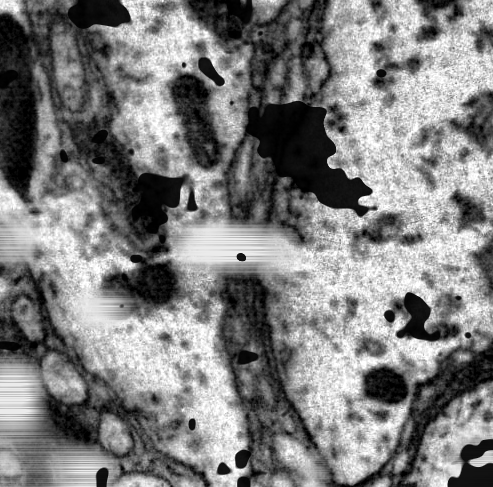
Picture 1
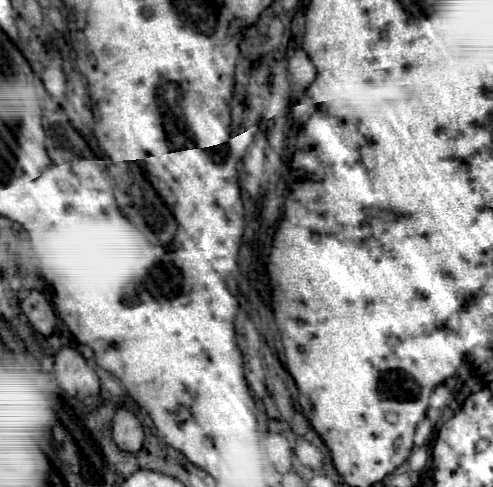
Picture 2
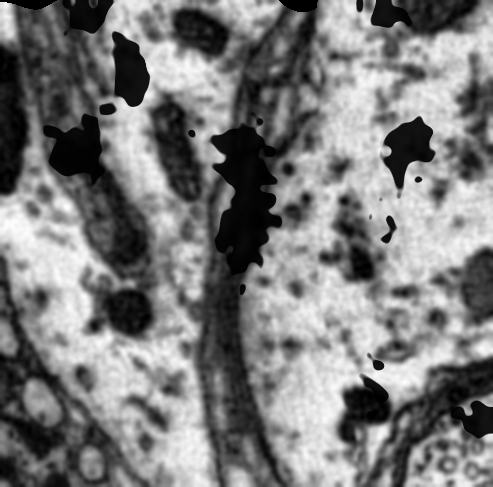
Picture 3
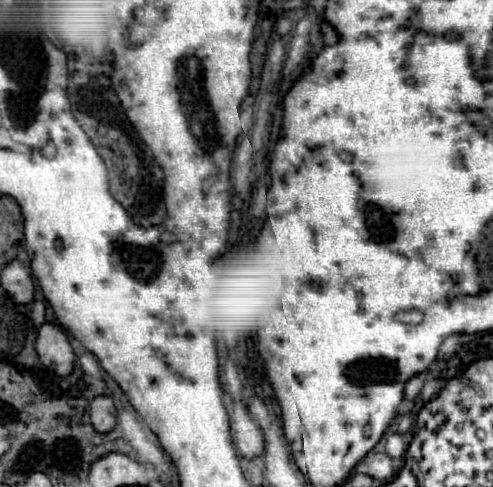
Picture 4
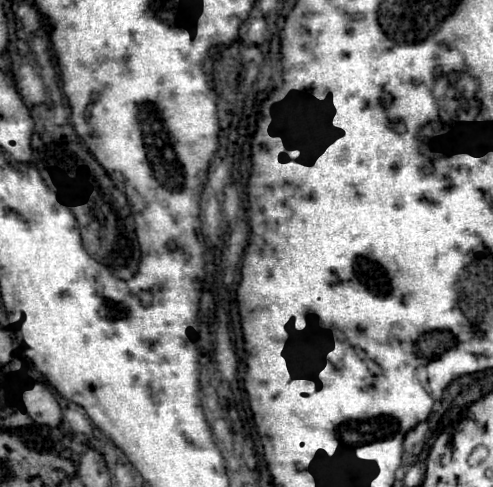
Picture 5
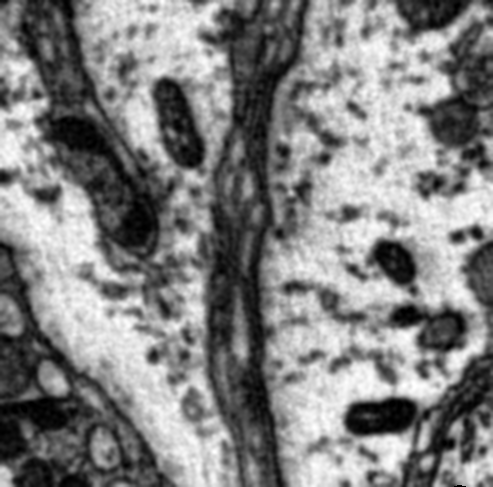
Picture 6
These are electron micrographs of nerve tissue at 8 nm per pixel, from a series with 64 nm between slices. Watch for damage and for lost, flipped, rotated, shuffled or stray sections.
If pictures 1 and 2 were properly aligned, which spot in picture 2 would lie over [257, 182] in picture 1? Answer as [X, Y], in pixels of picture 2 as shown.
[271, 178]

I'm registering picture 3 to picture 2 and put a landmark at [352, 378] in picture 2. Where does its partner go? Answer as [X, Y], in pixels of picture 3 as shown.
[319, 414]

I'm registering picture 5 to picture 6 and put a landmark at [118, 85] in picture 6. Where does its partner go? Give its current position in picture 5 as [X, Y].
[98, 110]

